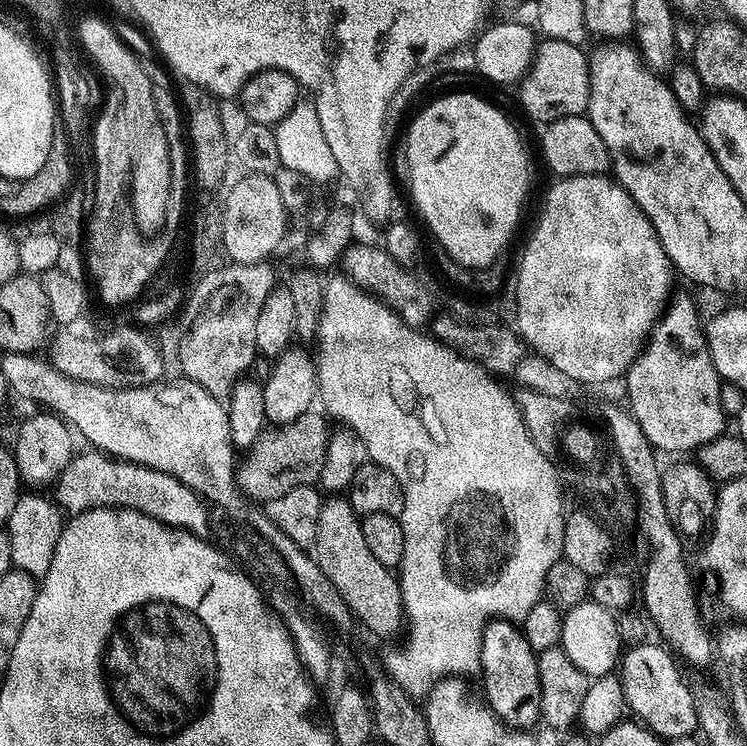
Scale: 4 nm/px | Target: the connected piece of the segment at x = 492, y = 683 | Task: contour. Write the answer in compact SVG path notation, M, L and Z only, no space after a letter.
M495 620L484 628L479 675L484 676L484 696L497 720L512 730L532 730L541 723L538 653L526 642L523 631L509 620Z

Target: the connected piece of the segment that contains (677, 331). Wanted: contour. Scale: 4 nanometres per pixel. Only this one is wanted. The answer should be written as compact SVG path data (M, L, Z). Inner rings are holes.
M688 296L671 297L643 352L626 373L628 404L653 449L695 453L706 442L725 435L718 370L710 358L705 325Z

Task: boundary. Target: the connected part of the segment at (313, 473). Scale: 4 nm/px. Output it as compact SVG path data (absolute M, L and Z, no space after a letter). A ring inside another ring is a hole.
M309 410L306 414L294 418L294 422L272 426L261 432L260 437L246 449L245 456L248 457L245 460L243 457L239 461L236 470L237 488L240 489L247 499L249 496L252 500L267 502L274 498L282 498L282 494L288 493L289 490L294 490L294 486L299 484L315 485L322 474L322 466L326 458L326 446L328 445L328 437L330 435L330 427L328 428L327 423L329 424L329 421L326 419L323 411Z

